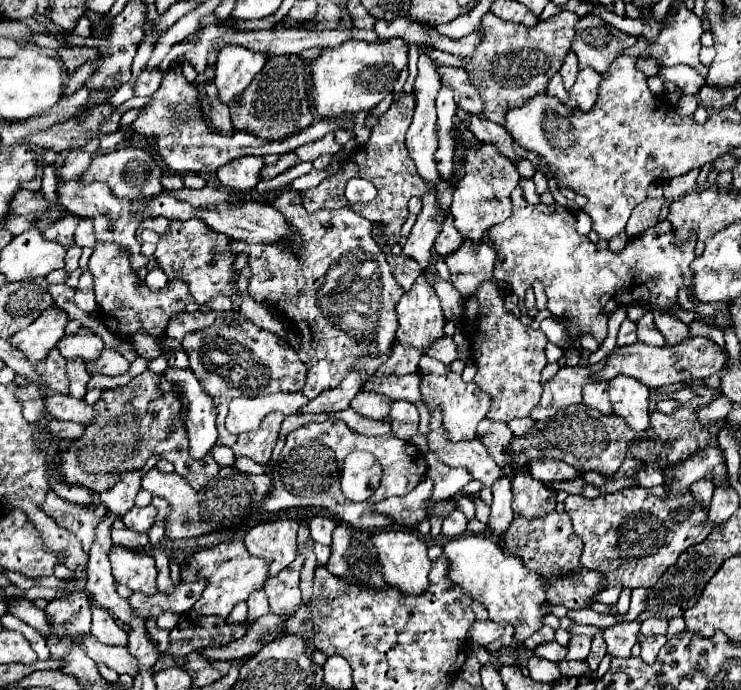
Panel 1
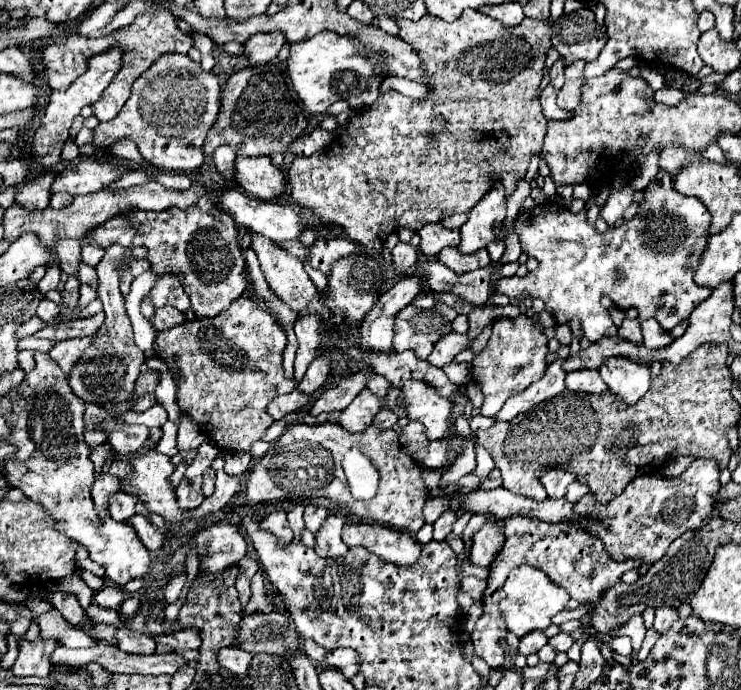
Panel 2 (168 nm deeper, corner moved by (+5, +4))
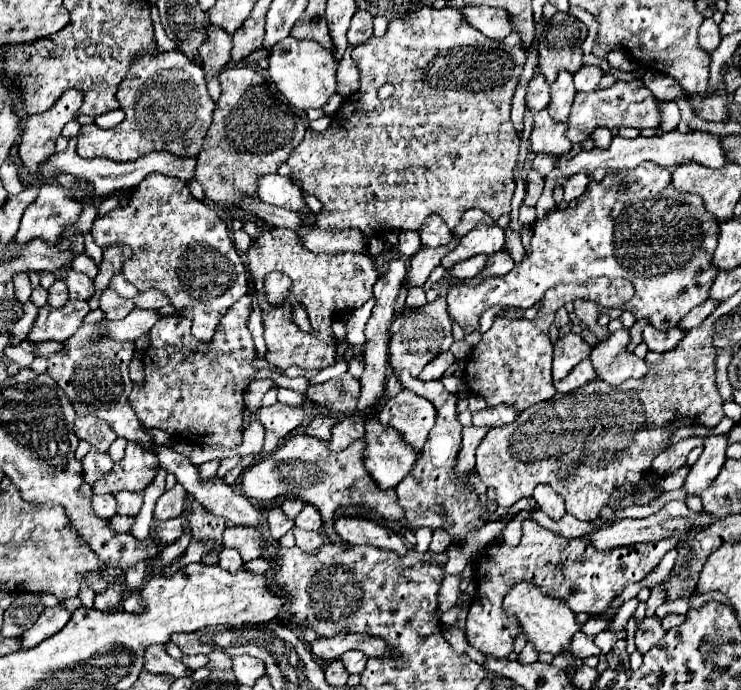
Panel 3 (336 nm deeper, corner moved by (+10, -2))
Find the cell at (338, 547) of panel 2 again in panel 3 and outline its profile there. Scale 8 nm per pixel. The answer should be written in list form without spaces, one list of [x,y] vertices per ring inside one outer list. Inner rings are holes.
[[[294,528],[294,538],[296,538],[296,546],[302,548],[304,552],[310,552],[324,544],[324,536],[320,532],[306,532],[306,530]]]

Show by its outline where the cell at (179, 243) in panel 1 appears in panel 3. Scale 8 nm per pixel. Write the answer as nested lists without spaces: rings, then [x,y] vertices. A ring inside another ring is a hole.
[[[158,172],[146,176],[142,184],[132,190],[130,204],[124,208],[116,208],[102,218],[96,218],[90,234],[102,250],[114,244],[128,246],[132,250],[132,256],[122,264],[124,278],[132,286],[136,286],[138,292],[146,292],[152,288],[164,292],[170,298],[170,304],[176,308],[176,314],[192,320],[192,334],[202,344],[208,344],[212,340],[220,318],[228,312],[234,302],[238,302],[248,292],[246,270],[242,258],[238,256],[232,244],[226,222],[218,216],[212,206],[194,200],[186,184],[182,184],[182,180],[178,178],[164,176]]]

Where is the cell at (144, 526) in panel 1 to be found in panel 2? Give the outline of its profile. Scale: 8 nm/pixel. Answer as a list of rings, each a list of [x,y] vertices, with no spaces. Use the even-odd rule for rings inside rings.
[[[125,492],[115,494],[115,498],[111,498],[111,504],[113,504],[113,520],[125,522],[127,518],[135,516],[137,514],[137,510],[135,510],[137,502],[139,502],[139,498],[135,498],[131,494],[125,494]]]

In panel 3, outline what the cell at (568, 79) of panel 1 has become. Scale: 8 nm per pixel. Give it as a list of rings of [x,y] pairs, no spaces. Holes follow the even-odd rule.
[[[536,74],[526,88],[526,106],[532,110],[532,114],[536,114],[538,110],[546,108],[546,104],[550,102],[550,86],[546,84],[542,74]]]

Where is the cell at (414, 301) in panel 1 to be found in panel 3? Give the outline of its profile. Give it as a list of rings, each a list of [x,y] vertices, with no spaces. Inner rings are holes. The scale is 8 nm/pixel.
[[[436,298],[424,308],[406,308],[390,326],[390,366],[392,370],[408,370],[416,378],[422,368],[438,354],[446,352],[452,342],[452,322],[446,316],[446,298]]]

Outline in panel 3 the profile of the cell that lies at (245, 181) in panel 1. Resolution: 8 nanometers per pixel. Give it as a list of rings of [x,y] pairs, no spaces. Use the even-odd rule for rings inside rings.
[[[278,174],[262,176],[262,180],[258,182],[258,196],[266,204],[280,206],[280,208],[286,208],[292,212],[306,208],[302,190],[296,184],[292,184],[290,178],[282,178]]]

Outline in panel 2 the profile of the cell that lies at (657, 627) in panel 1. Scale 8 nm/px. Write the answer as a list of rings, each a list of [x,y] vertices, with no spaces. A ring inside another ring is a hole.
[[[655,608],[655,622],[653,628],[663,634],[671,628],[671,624],[677,620],[677,610],[675,608]]]

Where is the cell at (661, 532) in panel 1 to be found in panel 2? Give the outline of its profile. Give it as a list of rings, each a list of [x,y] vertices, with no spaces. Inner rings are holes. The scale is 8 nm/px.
[[[695,460],[679,478],[665,480],[657,474],[637,476],[611,502],[601,504],[593,494],[575,502],[575,514],[583,530],[605,544],[605,552],[617,560],[635,560],[641,566],[655,564],[667,552],[669,544],[687,530],[695,530],[711,516],[715,496],[719,494],[719,470],[715,462]]]

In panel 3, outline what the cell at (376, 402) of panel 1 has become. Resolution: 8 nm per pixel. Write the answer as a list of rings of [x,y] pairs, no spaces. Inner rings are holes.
[[[356,412],[348,420],[340,420],[332,428],[332,438],[328,442],[328,448],[332,452],[340,452],[340,450],[348,448],[354,440],[360,440],[362,436],[364,436],[364,416]]]

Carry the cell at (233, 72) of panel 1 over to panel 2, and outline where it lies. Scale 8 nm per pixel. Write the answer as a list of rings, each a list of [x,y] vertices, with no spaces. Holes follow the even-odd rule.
[[[255,34],[255,38],[249,38],[243,44],[241,58],[247,62],[247,66],[261,66],[273,62],[283,44],[283,34]]]

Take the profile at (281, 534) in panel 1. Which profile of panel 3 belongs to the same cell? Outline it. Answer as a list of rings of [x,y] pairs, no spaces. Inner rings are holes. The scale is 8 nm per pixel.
[[[272,508],[268,514],[268,526],[274,540],[280,540],[290,528],[294,528],[294,522],[286,518],[286,514],[280,508]]]

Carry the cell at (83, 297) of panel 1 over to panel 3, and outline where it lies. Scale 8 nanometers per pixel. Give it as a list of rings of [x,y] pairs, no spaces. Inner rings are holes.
[[[60,278],[48,288],[48,304],[54,308],[62,308],[68,302],[68,292],[66,292],[66,282]]]

